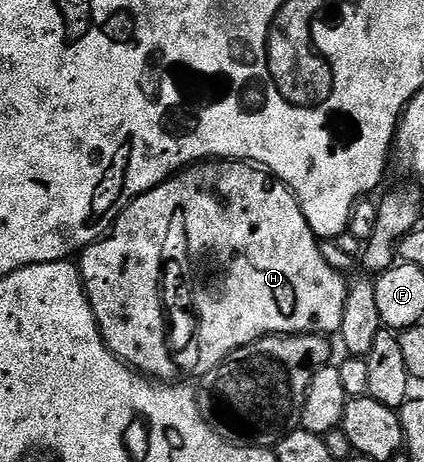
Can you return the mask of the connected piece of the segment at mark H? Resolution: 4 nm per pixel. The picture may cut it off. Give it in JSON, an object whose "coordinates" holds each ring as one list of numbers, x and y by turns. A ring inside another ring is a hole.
{"coordinates":[[213,159,211,162,197,162,173,175,156,188,152,188,146,194,136,197,128,203,124,213,116,219,115,224,108,229,106,235,99,242,91,244,88,248,83,249,78,256,78,267,80,269,80,277,84,283,84,289,88,295,90,306,94,310,94,318,100,327,100,333,104,339,104,344,110,349,118,359,124,361,129,368,135,368,137,372,151,378,156,382,176,382,179,376,193,376,199,378,205,376,210,370,214,370,227,356,234,354,234,350,238,350,242,346,246,346,250,342,260,340,263,336,310,336,313,334,332,334,339,333,342,326,342,314,346,310,346,298,348,297,349,281,344,280,345,273,343,271,332,268,327,265,322,258,322,250,320,249,321,241,310,230,310,226,306,222,306,218,302,214,302,210,298,206,296,196,275,176,269,174,265,169,259,166,253,166,248,162,237,162,234,160]]}

